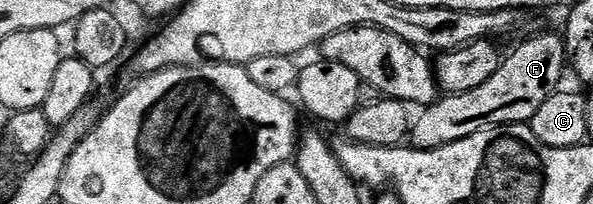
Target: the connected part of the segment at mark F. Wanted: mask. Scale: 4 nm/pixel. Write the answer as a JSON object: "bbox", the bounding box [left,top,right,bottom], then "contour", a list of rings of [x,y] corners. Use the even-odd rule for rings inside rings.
{"bbox":[409,33,568,149],"contour":[[[538,33],[530,37],[511,57],[503,60],[502,66],[480,87],[463,93],[439,96],[437,101],[425,106],[422,113],[413,118],[409,144],[416,149],[439,149],[448,143],[468,139],[481,129],[497,125],[520,125],[529,123],[532,115],[540,111],[544,99],[559,92],[562,72],[567,72],[568,54],[566,42],[554,33]]]}

